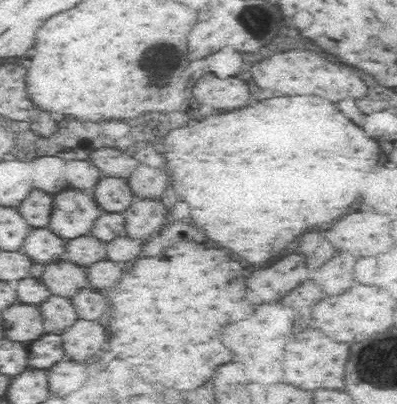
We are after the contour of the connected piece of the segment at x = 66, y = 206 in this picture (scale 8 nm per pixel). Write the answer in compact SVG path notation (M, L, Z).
M58 191L52 194L52 215L50 215L50 231L64 239L74 239L90 233L96 217L102 215L96 201L84 191Z

